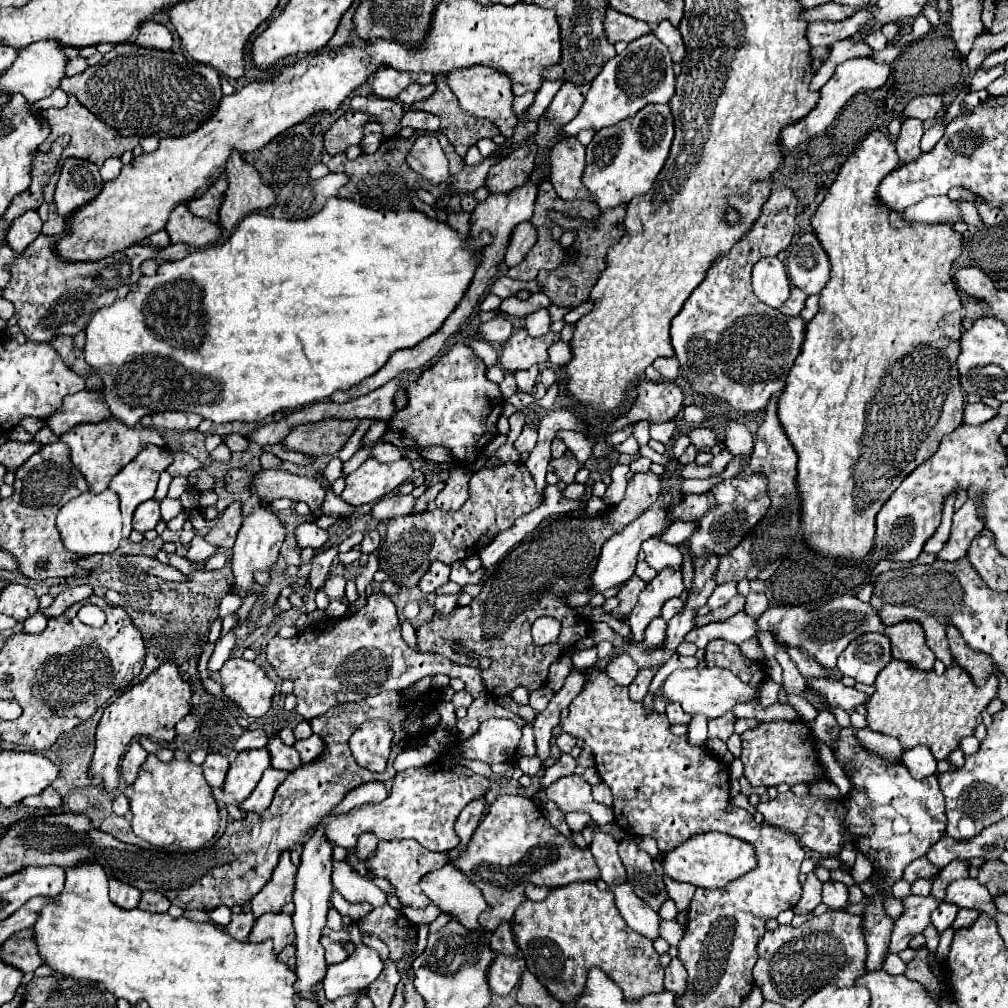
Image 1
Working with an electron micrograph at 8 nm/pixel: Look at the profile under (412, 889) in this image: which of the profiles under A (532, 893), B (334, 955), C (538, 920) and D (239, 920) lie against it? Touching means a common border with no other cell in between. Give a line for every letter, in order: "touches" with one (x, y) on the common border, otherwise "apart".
A: apart
B: apart
C: apart
D: apart

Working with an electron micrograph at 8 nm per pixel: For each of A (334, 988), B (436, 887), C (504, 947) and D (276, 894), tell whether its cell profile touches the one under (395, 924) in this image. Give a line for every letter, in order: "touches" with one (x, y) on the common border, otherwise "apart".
A: touches (359, 929)
B: apart
C: apart
D: apart

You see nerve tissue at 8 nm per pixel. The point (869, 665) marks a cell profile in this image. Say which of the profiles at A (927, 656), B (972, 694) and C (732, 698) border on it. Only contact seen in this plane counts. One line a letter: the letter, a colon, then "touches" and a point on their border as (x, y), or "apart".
A: touches (890, 644)
B: touches (882, 669)
C: apart

